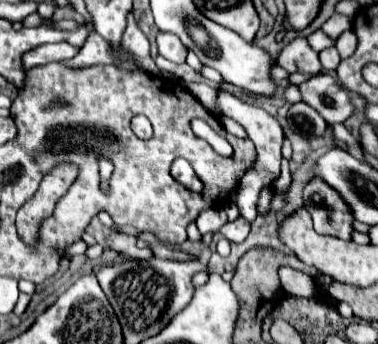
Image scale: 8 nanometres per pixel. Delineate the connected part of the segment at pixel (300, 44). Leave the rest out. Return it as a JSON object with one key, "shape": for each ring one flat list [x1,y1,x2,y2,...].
{"shape":[[297,37,283,47,277,57,277,63,279,63,279,67,287,69,289,73,295,73,295,71,319,73,323,69,319,63,319,55,309,47,307,39,303,39,303,37]]}

